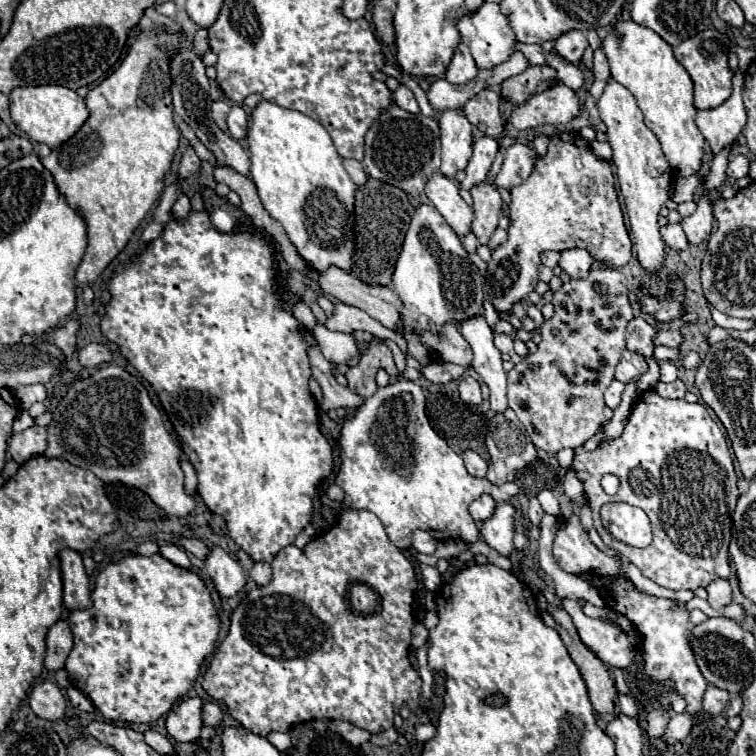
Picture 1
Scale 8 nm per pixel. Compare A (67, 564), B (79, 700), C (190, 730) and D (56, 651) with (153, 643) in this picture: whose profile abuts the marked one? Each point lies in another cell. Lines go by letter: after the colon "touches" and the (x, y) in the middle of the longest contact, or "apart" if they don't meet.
A: touches (90, 599)
B: touches (85, 695)
C: touches (176, 703)
D: touches (73, 640)

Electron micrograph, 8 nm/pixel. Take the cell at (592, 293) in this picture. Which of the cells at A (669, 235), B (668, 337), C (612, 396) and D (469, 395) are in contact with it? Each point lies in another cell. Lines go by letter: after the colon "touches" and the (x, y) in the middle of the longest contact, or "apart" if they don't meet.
A: apart
B: apart
C: touches (604, 392)
D: apart

